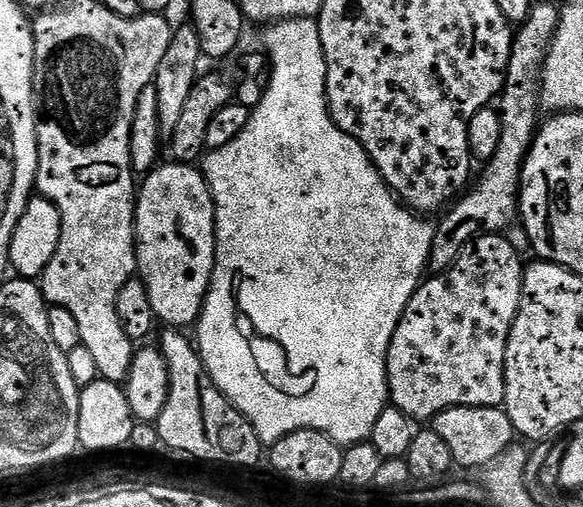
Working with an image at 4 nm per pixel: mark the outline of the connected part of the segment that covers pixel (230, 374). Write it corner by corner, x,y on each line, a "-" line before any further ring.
300,18
280,20
268,28
271,28
267,32
271,60
269,56
269,79
261,102
256,108
250,109
241,134
237,134
229,146
210,149
201,161
201,171
215,203
215,269
211,275
211,285
207,287
203,311
193,328
193,336
211,381
255,428
264,446
273,445
297,430
317,430
340,446
362,444
370,441
377,418
389,404
387,351
405,306
425,279
435,224
402,203
384,182
383,175
375,169
375,163
363,144
345,134
345,130
333,122
331,111
327,109
327,63
318,23
311,18

